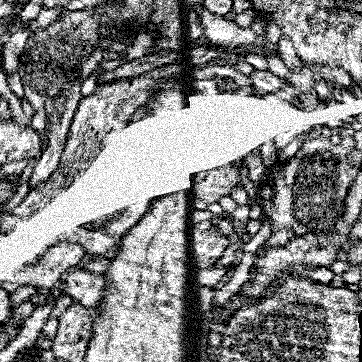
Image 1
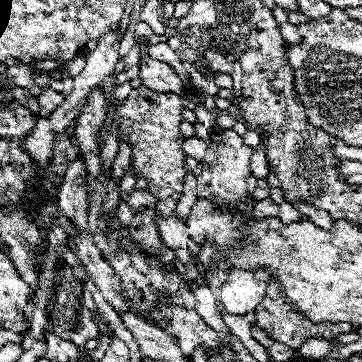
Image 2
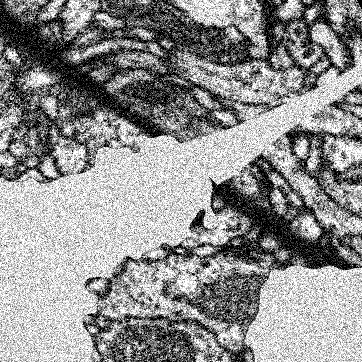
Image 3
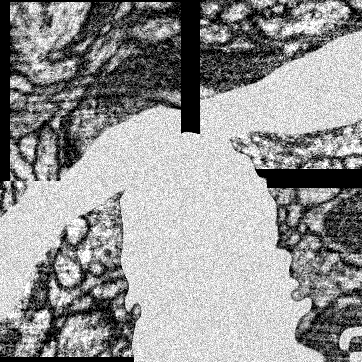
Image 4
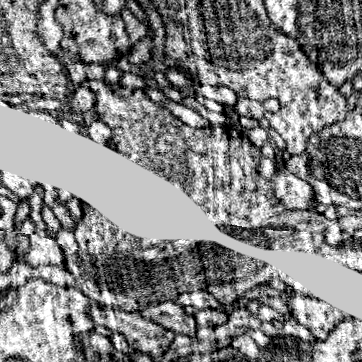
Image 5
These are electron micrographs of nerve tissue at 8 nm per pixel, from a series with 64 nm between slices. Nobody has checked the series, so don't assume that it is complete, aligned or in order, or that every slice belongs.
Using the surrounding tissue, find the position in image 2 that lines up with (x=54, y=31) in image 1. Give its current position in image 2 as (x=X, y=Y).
(x=43, y=297)

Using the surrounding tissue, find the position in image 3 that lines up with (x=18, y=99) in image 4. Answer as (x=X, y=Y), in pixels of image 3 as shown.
(x=277, y=66)

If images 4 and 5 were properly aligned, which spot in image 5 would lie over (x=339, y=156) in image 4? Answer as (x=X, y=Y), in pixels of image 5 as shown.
(x=318, y=215)

